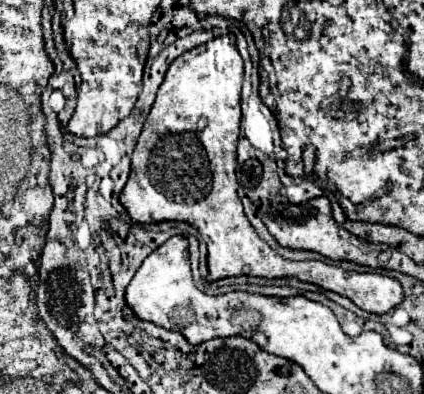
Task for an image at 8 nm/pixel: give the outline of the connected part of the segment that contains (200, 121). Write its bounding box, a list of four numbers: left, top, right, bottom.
[119,36,403,314]

